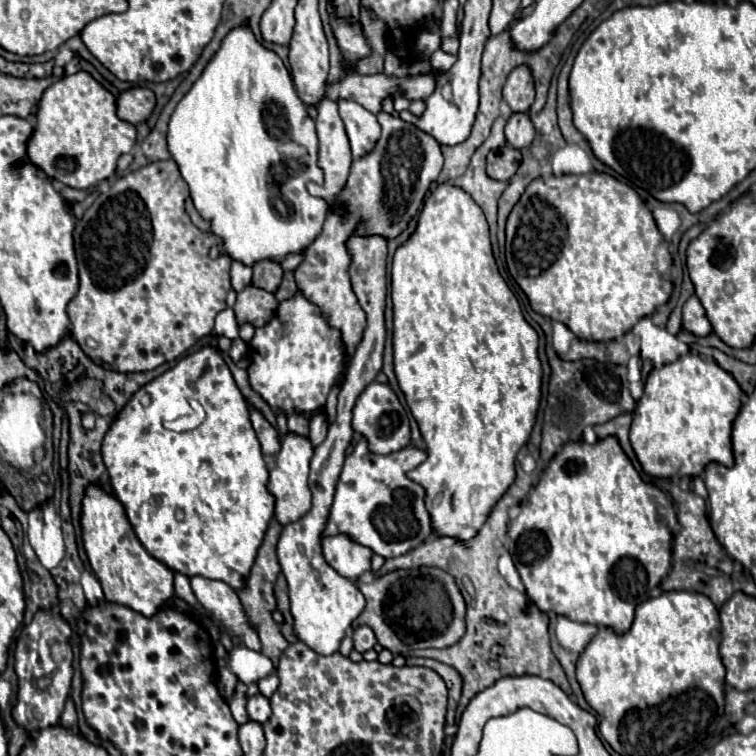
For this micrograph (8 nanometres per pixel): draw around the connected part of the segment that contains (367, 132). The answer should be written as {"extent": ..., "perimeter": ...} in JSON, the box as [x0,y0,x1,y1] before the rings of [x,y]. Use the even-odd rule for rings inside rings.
{"extent":[339,100,381,158],"perimeter":[[[339,100],[339,114],[345,122],[353,158],[361,158],[371,152],[381,134],[375,114],[367,112],[361,104],[355,104],[353,100]]]}

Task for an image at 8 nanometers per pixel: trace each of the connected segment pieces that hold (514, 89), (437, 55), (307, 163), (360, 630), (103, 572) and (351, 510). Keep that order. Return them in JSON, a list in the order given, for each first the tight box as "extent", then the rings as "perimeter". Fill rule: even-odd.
[{"extent":[503,66,535,112],"perimeter":[[[527,66],[515,68],[503,88],[503,102],[509,104],[511,112],[529,112],[531,104],[535,100],[535,88],[533,78]]]},{"extent":[429,49,457,71],"perimeter":[[[438,49],[431,55],[429,60],[433,68],[447,71],[457,61],[457,56],[447,54]]]},{"extent":[167,24,329,266],"perimeter":[[[249,24],[233,28],[223,38],[219,52],[215,52],[199,80],[177,104],[169,120],[167,142],[183,180],[191,190],[195,208],[203,218],[211,220],[211,232],[223,238],[223,252],[233,260],[249,266],[263,258],[281,262],[289,252],[307,248],[321,232],[329,208],[325,200],[311,196],[307,190],[309,182],[323,186],[323,172],[317,166],[315,124],[299,100],[285,64],[255,38]],[[285,142],[303,142],[307,156],[295,166],[287,166],[289,162],[281,152]]]},{"extent":[353,626,377,652],"perimeter":[[[357,626],[355,630],[353,630],[353,640],[355,640],[355,650],[357,652],[367,652],[367,650],[371,650],[375,644],[377,644],[377,640],[375,640],[375,632],[369,628],[369,626]]]},{"extent":[83,486,173,618],"perimeter":[[[89,486],[83,498],[83,542],[89,564],[103,586],[105,600],[123,604],[147,618],[155,616],[163,604],[173,596],[173,572],[155,560],[137,540],[121,502],[107,494],[101,486]]]},{"extent":[325,440,433,558],"perimeter":[[[359,440],[351,452],[351,492],[345,492],[347,486],[341,492],[337,484],[325,534],[349,534],[355,542],[383,558],[403,556],[423,544],[433,534],[431,516],[425,508],[423,486],[409,480],[407,472],[417,468],[425,458],[427,454],[413,444],[399,452],[379,456],[367,448],[367,440]]]}]

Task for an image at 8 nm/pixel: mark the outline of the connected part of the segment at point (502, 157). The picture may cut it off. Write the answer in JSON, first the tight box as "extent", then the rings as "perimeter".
{"extent":[487,146,521,182],"perimeter":[[[501,146],[487,154],[487,176],[499,182],[507,182],[521,164],[521,152],[511,146]]]}

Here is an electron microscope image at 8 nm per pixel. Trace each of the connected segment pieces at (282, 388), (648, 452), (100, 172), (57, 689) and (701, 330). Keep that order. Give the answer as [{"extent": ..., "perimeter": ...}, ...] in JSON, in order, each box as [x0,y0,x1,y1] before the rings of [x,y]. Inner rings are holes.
[{"extent":[247,290,347,420],"perimeter":[[[299,290],[291,298],[279,302],[275,316],[263,328],[255,330],[247,352],[251,360],[247,368],[251,388],[271,406],[275,414],[281,412],[287,418],[291,414],[303,414],[307,420],[311,420],[311,416],[315,416],[325,406],[331,388],[341,386],[347,374],[347,348],[343,344],[341,332],[337,328],[331,328],[331,324],[327,324],[327,316],[323,316],[323,310],[315,308],[315,304],[311,304],[311,300],[307,300]]]},{"extent":[629,352,741,478],"perimeter":[[[687,352],[675,362],[651,370],[643,388],[643,396],[637,402],[637,408],[633,410],[633,424],[629,436],[643,470],[651,476],[669,478],[699,476],[709,462],[731,466],[731,426],[741,408],[741,394],[741,386],[729,372],[725,372],[715,360],[701,358],[697,352]]]},{"extent":[27,72,137,190],"perimeter":[[[87,72],[65,76],[51,84],[37,108],[37,126],[27,144],[29,160],[51,180],[69,188],[87,190],[115,174],[117,158],[137,144],[133,124],[119,120],[115,96]]]},{"extent":[13,610,73,734],"perimeter":[[[39,610],[33,622],[27,624],[15,646],[15,672],[19,676],[17,704],[13,708],[13,718],[19,726],[35,734],[41,728],[59,724],[63,704],[69,696],[71,676],[73,676],[73,648],[71,648],[71,626],[61,614],[49,610]]]},{"extent":[683,294,711,336],"perimeter":[[[695,294],[683,306],[683,328],[695,336],[707,336],[711,332],[711,322],[707,320],[705,308]]]}]

